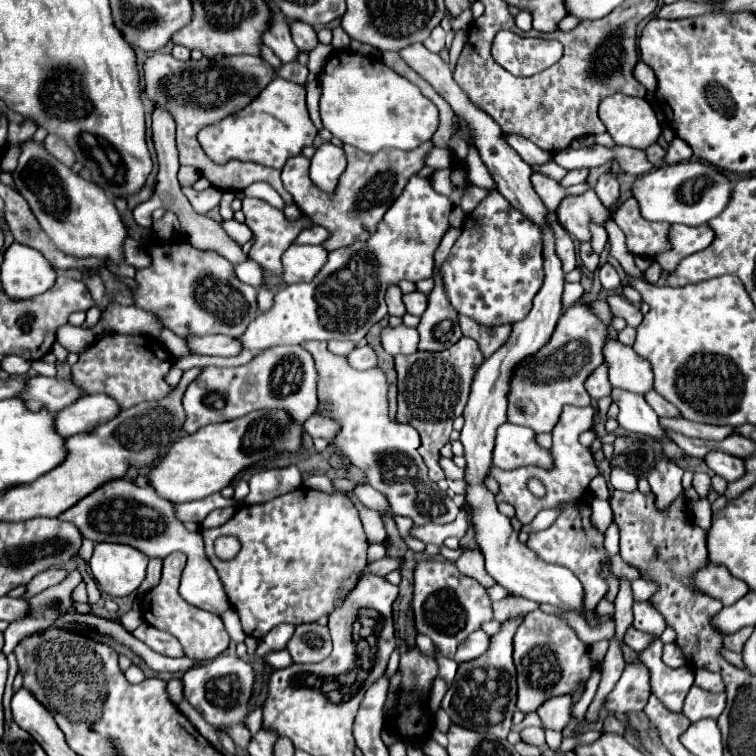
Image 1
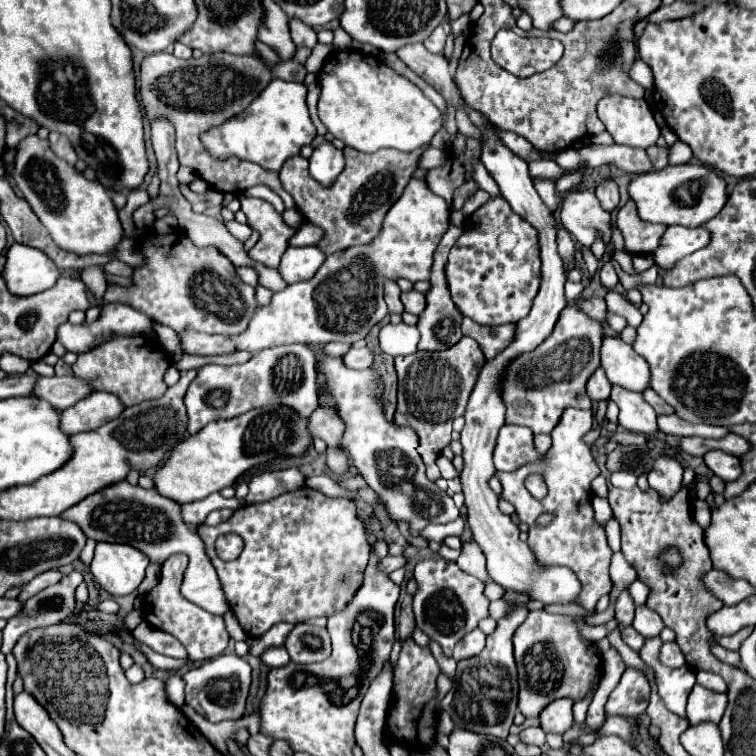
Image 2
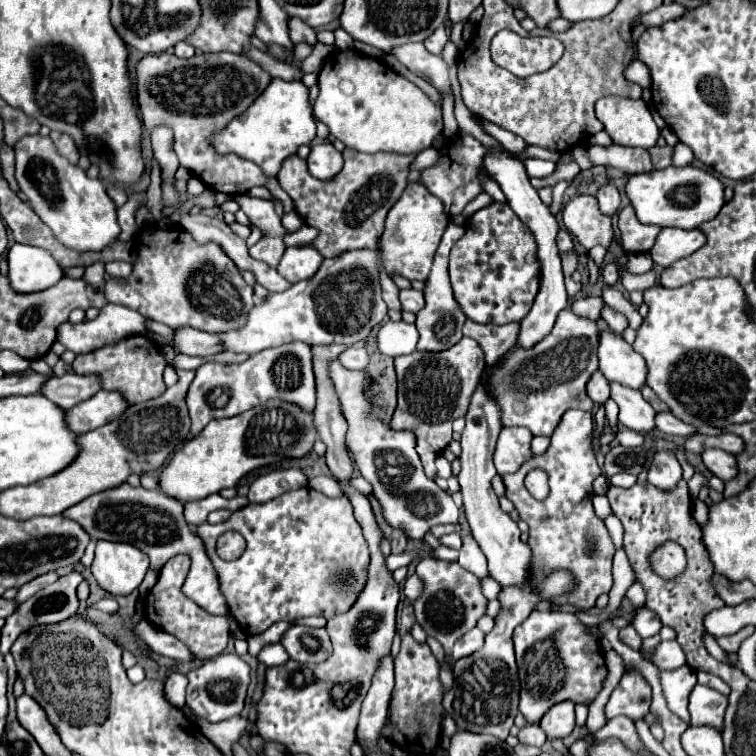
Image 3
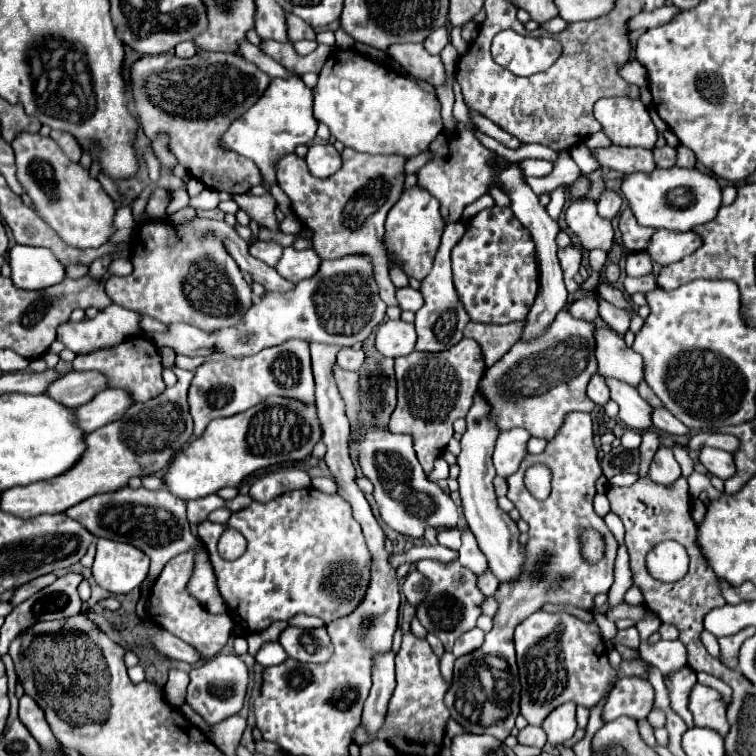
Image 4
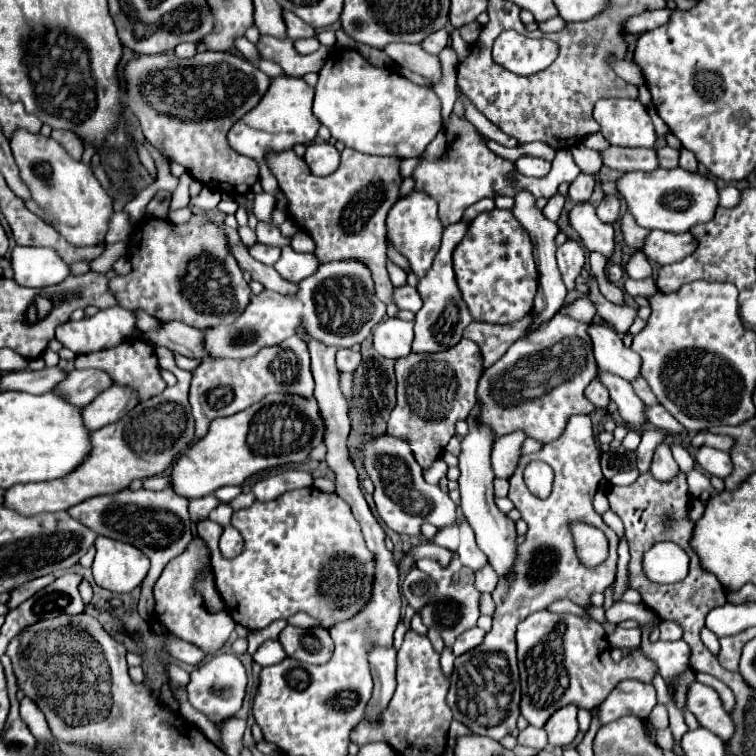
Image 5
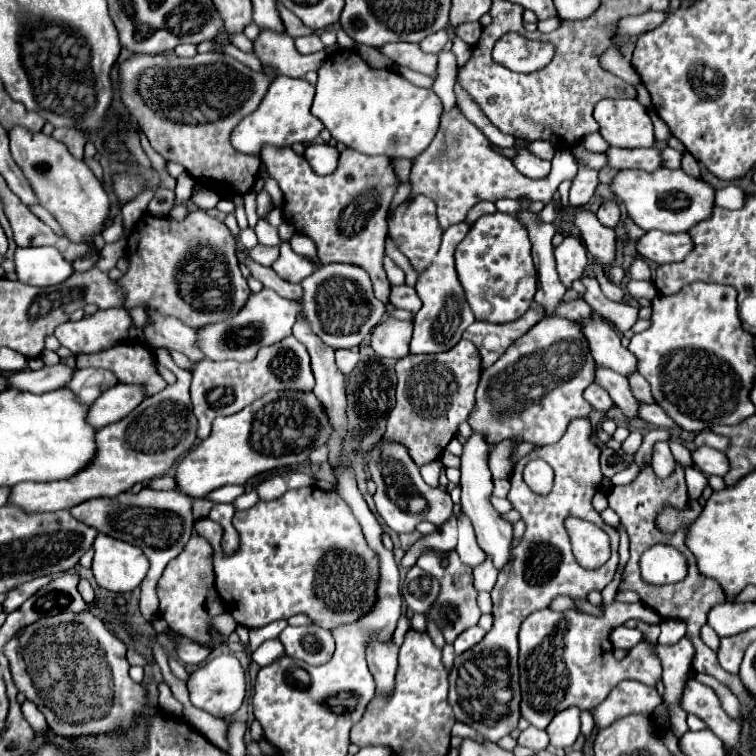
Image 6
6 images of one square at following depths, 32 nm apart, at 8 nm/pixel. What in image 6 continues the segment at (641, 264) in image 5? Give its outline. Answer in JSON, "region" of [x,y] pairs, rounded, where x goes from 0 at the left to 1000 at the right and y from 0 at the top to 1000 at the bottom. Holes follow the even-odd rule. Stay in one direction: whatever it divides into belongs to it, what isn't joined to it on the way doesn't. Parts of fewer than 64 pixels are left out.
{"region":[[[841,339],[841,344],[836,347],[833,362],[836,362],[839,370],[860,370],[860,354],[857,354],[857,349],[847,339]]]}

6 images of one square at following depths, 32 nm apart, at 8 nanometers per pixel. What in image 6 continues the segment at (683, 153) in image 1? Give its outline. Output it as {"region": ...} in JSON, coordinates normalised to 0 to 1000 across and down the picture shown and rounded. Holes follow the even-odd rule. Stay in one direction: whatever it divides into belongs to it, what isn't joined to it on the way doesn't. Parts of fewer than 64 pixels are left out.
{"region":[[[905,204],[902,206],[902,225],[907,228],[907,230],[913,230],[915,235],[926,235],[929,230],[926,230],[926,220],[923,220],[923,214],[915,209],[915,204]]]}

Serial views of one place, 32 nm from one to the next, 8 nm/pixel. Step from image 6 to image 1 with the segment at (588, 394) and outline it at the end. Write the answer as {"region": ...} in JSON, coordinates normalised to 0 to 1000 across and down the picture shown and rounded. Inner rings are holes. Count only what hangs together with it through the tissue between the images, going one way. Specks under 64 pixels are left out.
{"region":[[[799,481],[791,484],[791,487],[780,495],[780,500],[775,503],[775,516],[778,516],[778,521],[780,521],[783,529],[794,529],[794,526],[799,526],[799,524],[807,524],[810,511],[807,511],[807,505],[804,505],[804,492],[802,492],[802,484],[799,484]]]}

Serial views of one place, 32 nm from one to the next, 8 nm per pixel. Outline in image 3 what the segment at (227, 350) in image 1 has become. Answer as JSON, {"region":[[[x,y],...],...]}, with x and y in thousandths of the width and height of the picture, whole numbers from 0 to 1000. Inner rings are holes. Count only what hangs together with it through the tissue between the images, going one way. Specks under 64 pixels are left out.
{"region":[[[238,431],[238,434],[230,434],[228,458],[235,460],[238,468],[280,471],[291,466],[291,447],[283,442],[251,434],[251,431]]]}

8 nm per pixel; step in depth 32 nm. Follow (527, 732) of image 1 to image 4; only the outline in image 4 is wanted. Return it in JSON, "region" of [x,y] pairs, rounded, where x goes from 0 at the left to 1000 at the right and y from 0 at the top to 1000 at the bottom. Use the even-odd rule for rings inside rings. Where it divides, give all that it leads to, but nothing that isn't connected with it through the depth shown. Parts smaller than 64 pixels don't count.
{"region":[[[696,960],[693,966],[688,966],[685,971],[685,981],[696,984],[696,987],[709,987],[709,989],[720,989],[722,987],[722,971],[717,963],[712,960]]]}

